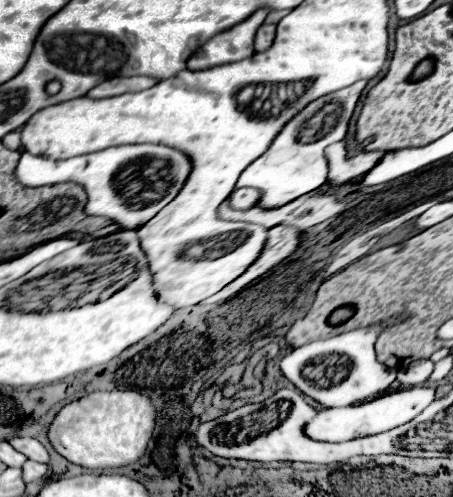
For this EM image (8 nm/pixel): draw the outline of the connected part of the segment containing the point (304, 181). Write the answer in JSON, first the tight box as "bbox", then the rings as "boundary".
{"bbox":[236,80,366,208],"boundary":[[[358,80],[356,84],[352,84],[348,88],[342,88],[342,90],[336,90],[332,94],[324,96],[328,102],[334,100],[334,102],[342,104],[342,112],[340,114],[338,112],[316,112],[320,116],[316,120],[316,130],[314,130],[316,136],[320,136],[328,128],[328,124],[334,124],[334,128],[330,132],[326,132],[322,138],[314,140],[314,142],[306,142],[306,144],[300,142],[300,128],[302,128],[300,124],[296,128],[292,128],[290,124],[284,124],[282,132],[276,134],[276,138],[272,140],[268,150],[244,168],[244,172],[240,174],[236,186],[254,186],[254,188],[258,188],[261,192],[258,206],[262,206],[262,208],[278,208],[278,206],[282,206],[282,204],[298,198],[298,196],[304,196],[304,194],[320,188],[326,182],[326,174],[328,174],[324,148],[328,144],[338,142],[338,140],[344,138],[346,128],[348,128],[348,120],[354,112],[354,106],[356,106],[364,86],[366,86],[366,80]]]}

